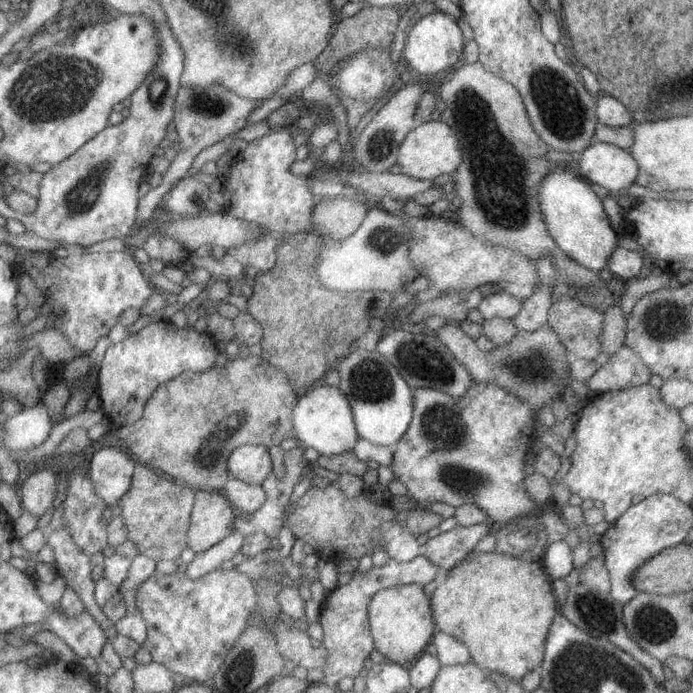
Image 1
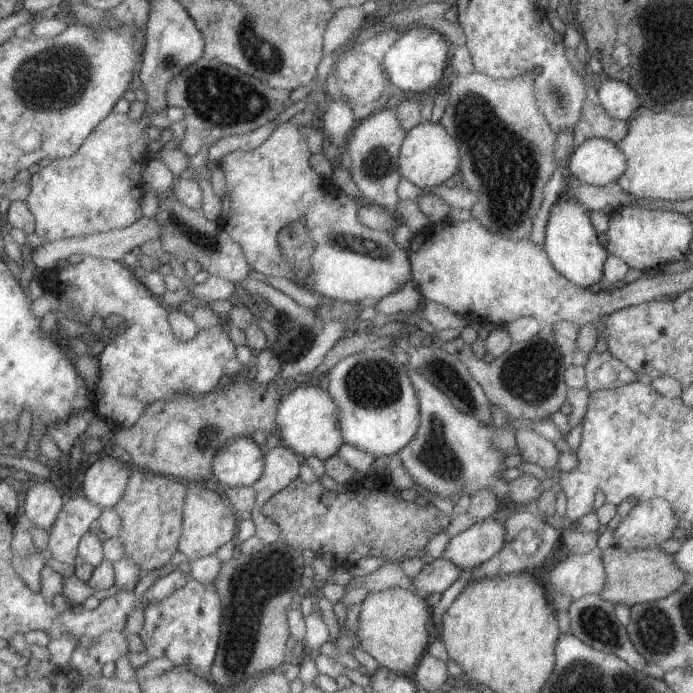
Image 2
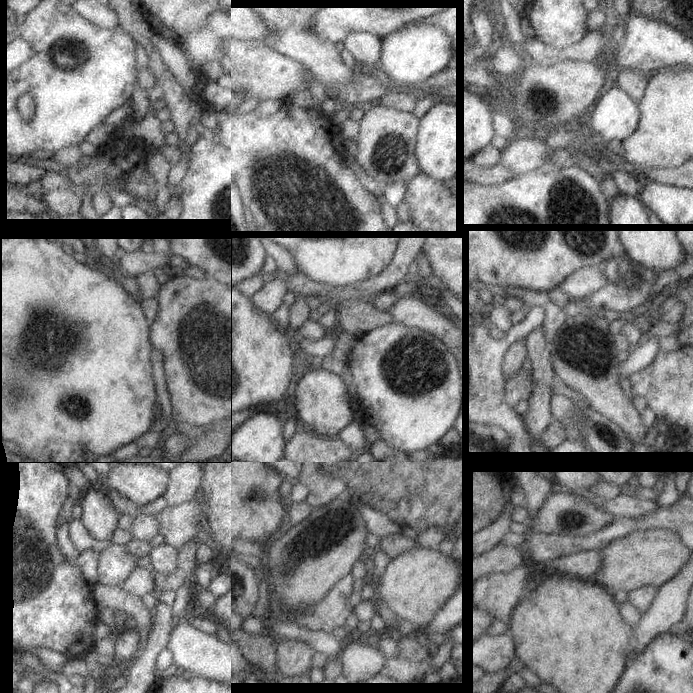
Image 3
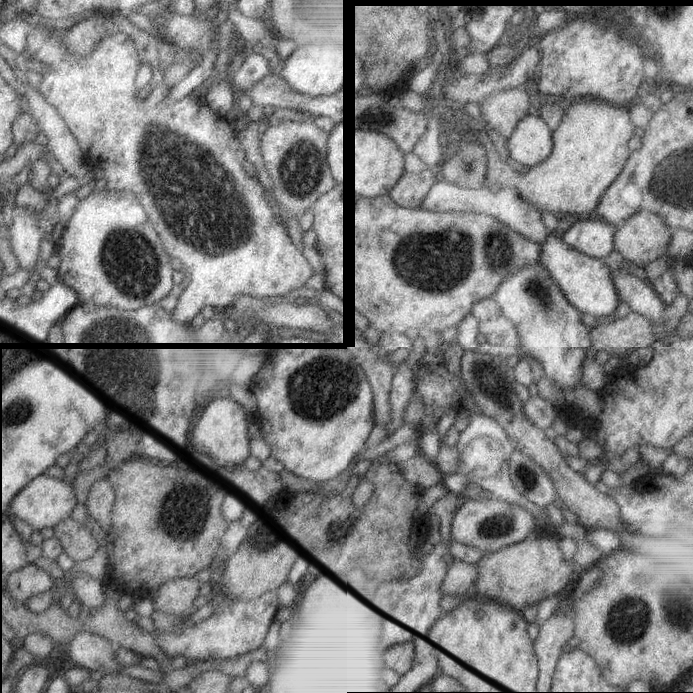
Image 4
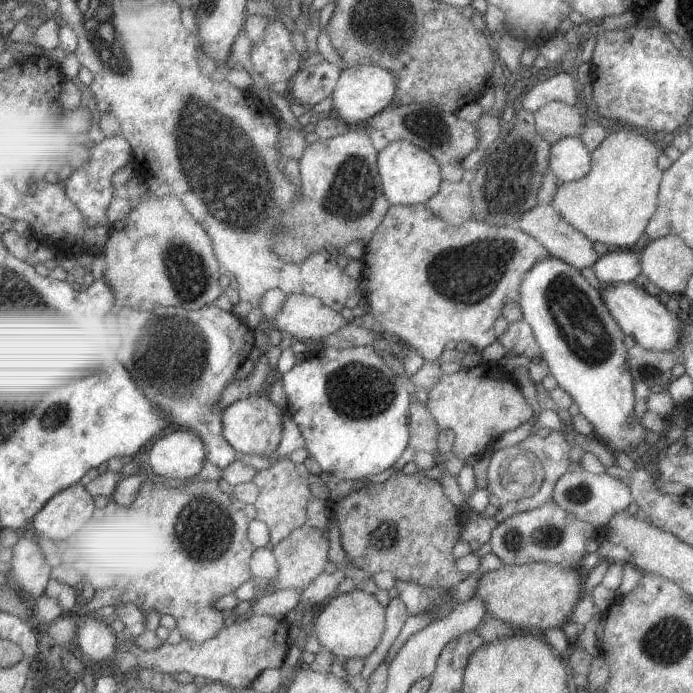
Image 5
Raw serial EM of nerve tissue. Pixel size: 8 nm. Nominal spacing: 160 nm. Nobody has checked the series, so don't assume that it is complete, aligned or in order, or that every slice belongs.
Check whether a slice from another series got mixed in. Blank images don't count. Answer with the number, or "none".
none

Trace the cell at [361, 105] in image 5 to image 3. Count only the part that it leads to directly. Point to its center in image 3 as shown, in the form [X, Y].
[409, 56]

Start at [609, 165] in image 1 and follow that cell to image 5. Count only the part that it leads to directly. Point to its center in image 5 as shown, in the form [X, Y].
[570, 159]

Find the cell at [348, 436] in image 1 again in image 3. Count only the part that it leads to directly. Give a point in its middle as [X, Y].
[324, 406]

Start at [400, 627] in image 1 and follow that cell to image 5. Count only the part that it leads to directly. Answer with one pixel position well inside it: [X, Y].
[352, 626]

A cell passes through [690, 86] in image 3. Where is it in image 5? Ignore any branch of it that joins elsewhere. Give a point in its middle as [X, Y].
[612, 204]

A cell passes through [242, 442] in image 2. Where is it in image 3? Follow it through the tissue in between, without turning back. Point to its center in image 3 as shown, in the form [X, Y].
[260, 443]

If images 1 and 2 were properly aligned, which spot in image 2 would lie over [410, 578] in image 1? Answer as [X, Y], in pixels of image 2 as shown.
[419, 586]

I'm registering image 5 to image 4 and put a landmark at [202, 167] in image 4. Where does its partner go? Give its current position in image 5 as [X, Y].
[258, 174]

